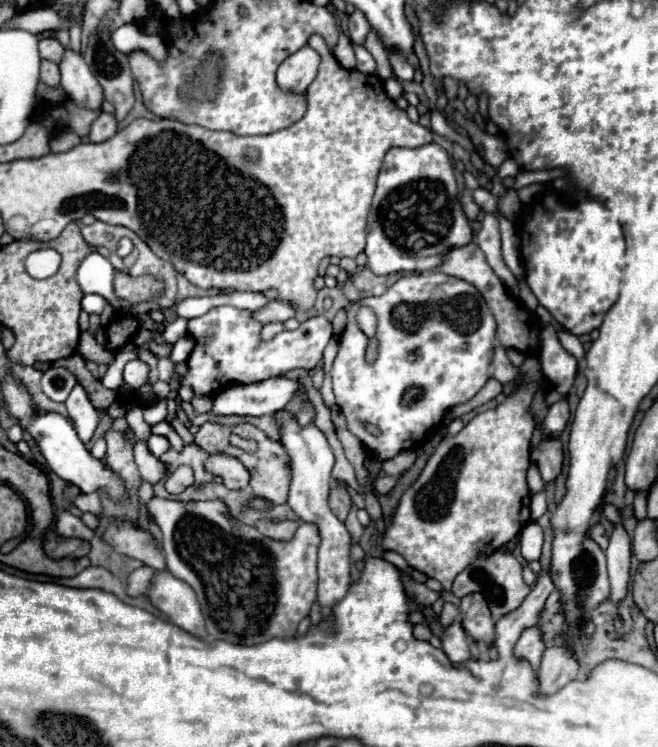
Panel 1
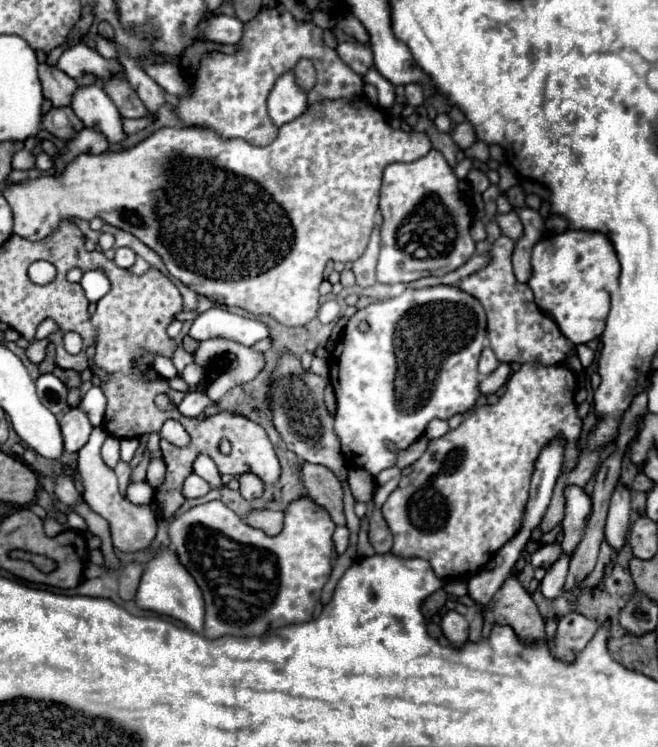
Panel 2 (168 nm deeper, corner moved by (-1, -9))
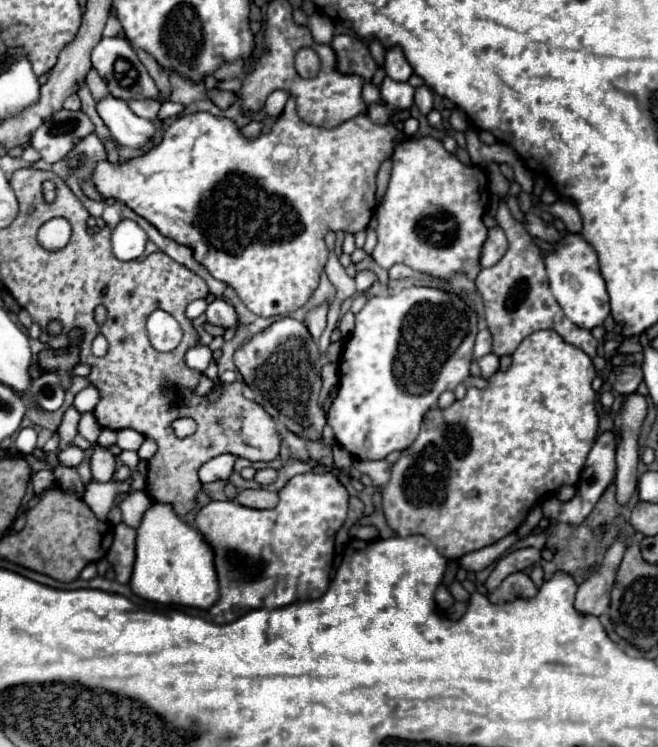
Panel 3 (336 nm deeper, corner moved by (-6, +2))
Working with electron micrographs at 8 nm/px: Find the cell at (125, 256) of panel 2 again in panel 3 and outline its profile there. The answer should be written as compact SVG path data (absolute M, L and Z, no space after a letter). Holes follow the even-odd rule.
M122 220L114 230L112 230L112 250L118 260L136 260L142 256L144 246L146 246L146 234L144 230L132 222L132 220Z

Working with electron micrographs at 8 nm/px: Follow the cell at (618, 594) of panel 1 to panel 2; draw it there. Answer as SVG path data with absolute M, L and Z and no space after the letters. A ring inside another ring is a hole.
M619 481L611 497L609 517L605 525L605 539L613 549L621 549L625 543L629 531L629 501L631 501L631 489Z

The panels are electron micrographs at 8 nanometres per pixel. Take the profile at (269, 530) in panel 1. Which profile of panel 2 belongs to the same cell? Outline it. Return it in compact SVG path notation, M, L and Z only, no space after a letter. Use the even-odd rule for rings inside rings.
M253 509L245 519L251 527L265 531L267 535L277 535L283 527L283 511L269 511L269 509Z

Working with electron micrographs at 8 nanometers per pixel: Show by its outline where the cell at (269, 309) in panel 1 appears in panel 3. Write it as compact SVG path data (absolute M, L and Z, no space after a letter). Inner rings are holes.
M216 298L212 304L208 304L206 320L208 320L208 324L222 326L226 330L238 330L242 326L236 308L222 298Z

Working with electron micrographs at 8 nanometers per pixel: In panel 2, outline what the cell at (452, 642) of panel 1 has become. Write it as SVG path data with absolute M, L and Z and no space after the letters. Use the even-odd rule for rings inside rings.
M449 611L443 621L441 621L441 629L445 633L445 637L449 639L451 645L455 647L461 647L467 637L469 637L469 623L463 615L459 615L457 611Z

